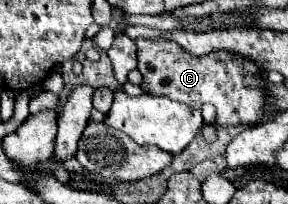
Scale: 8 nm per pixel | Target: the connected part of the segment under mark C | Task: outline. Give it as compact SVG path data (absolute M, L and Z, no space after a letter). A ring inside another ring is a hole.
M136 39L136 47L138 69L144 75L142 87L146 93L170 97L190 107L202 107L204 103L212 103L216 107L216 123L220 127L260 123L266 109L266 91L264 81L260 79L260 69L256 69L252 61L232 59L232 55L224 55L224 51L194 57L188 55L182 47L176 47L176 43L164 41L156 43Z

